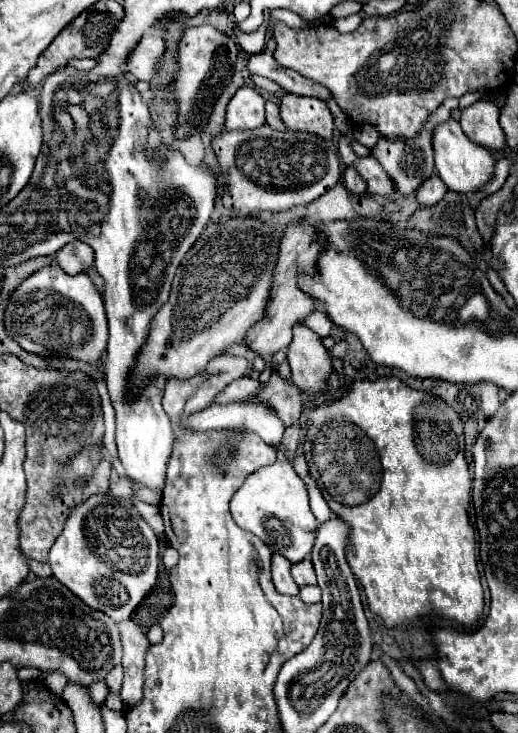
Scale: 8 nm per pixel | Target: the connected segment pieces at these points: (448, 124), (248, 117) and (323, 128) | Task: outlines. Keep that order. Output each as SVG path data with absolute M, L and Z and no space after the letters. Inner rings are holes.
M449 119L441 125L435 127L433 131L433 151L435 151L435 169L437 175L443 179L443 183L447 185L447 189L455 191L455 193L465 193L465 195L473 195L477 193L493 175L493 157L489 155L487 149L475 145L473 141L469 141L459 125L459 121Z
M241 87L227 105L225 129L257 129L265 125L265 99L253 87Z
M287 93L279 103L279 111L281 121L291 131L307 131L321 139L333 135L333 117L321 99Z

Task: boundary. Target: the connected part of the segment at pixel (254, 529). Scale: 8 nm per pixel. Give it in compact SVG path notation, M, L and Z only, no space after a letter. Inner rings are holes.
M277 449L277 461L263 467L245 479L243 487L231 499L231 515L235 523L257 535L271 547L273 553L287 557L291 563L299 563L309 557L317 533L317 519L309 509L309 495L303 479L295 473L293 465Z

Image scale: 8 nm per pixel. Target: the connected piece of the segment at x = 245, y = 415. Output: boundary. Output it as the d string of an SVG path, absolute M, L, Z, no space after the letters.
M237 401L229 405L209 405L205 411L195 413L185 421L185 429L197 431L253 431L263 437L265 443L277 445L285 431L281 419L271 407L257 401Z

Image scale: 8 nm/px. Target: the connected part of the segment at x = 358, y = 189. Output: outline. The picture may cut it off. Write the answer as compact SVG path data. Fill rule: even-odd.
M347 167L345 173L343 173L343 185L349 193L355 193L355 195L361 195L365 193L365 181L361 175L355 173L353 167Z

